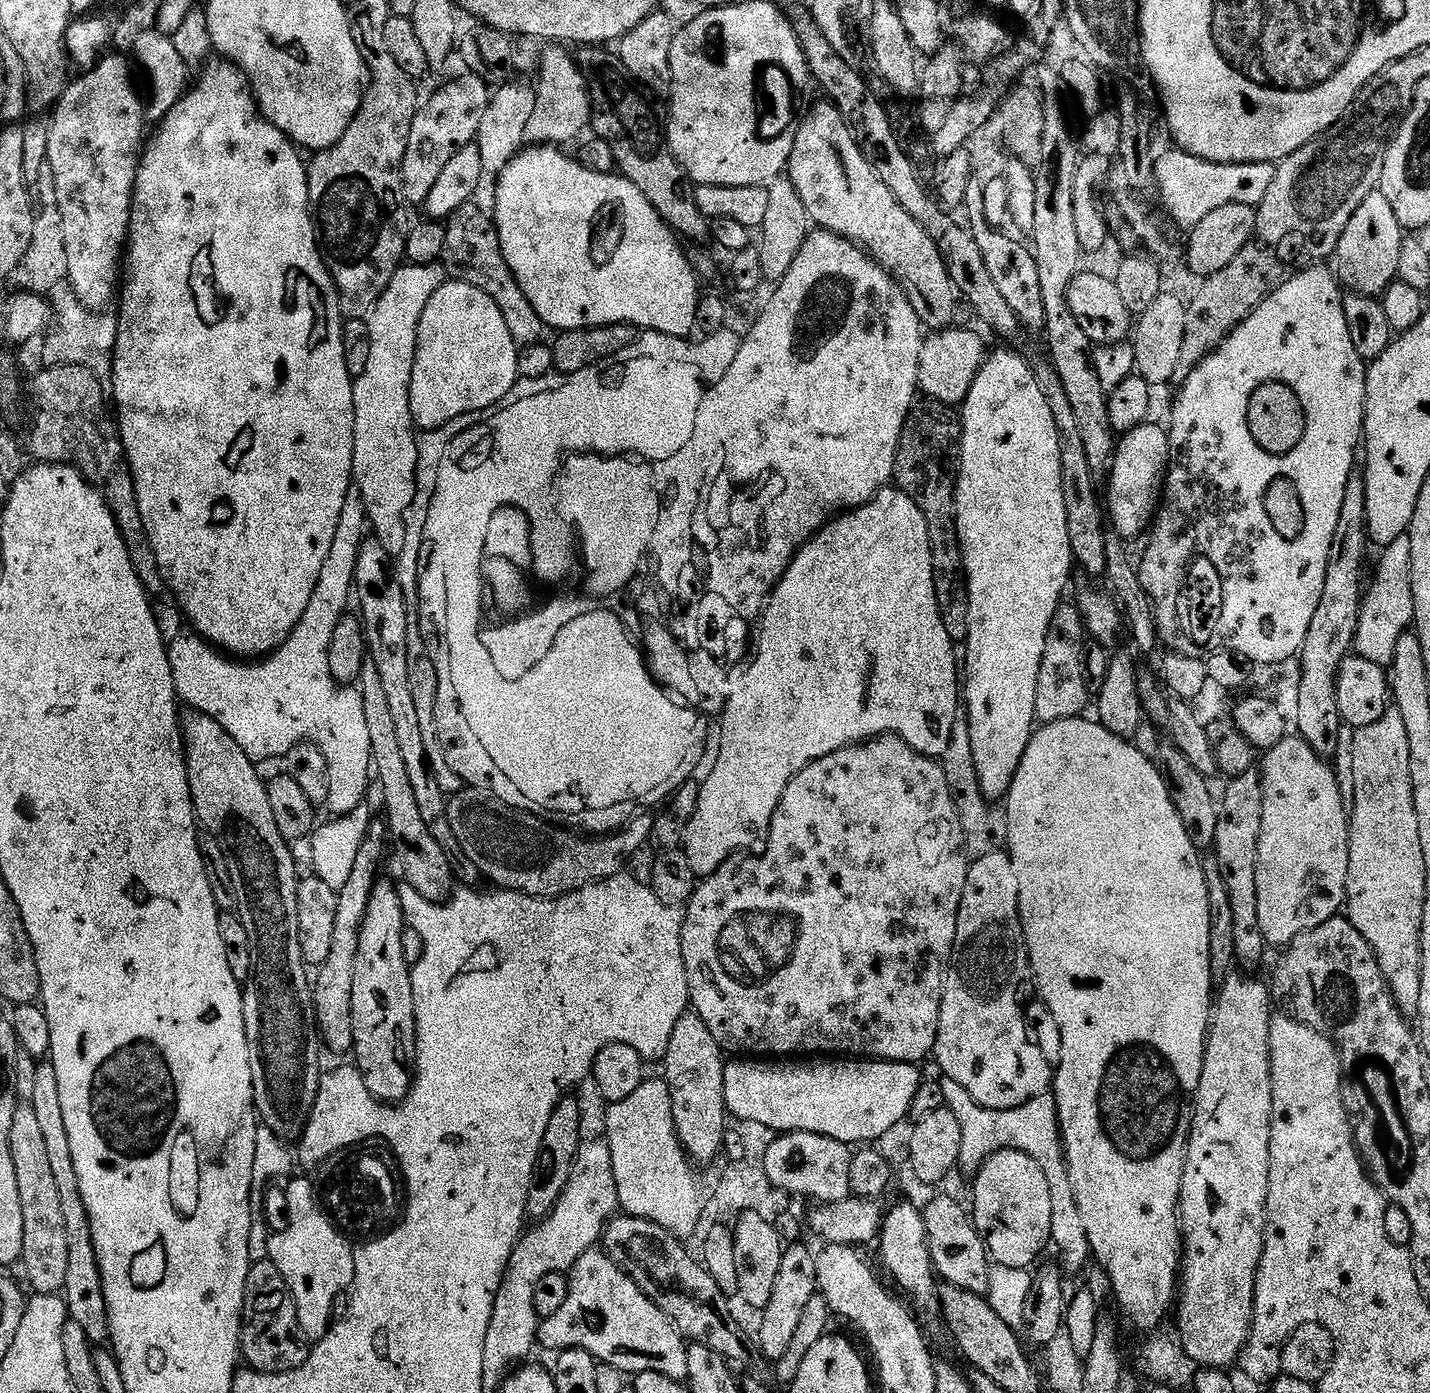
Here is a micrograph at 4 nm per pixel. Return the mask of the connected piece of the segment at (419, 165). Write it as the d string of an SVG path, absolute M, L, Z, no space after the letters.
M463 74L457 80L444 84L432 97L421 103L414 126L410 126L410 142L406 142L406 154L400 167L402 186L409 205L420 206L426 198L430 198L430 190L434 190L434 182L442 175L443 168L456 157L456 153L466 145L475 141L478 126L482 126L482 114L486 114L486 106L490 99L490 86L482 78L471 74Z

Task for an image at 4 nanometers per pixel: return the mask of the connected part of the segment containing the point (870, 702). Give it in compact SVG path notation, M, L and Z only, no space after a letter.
M889 486L883 488L883 490L876 495L870 502L866 502L861 508L854 508L850 512L843 513L831 520L812 537L800 547L800 551L796 553L792 561L789 562L788 568L784 572L784 577L778 581L776 588L772 591L772 595L767 599L764 611L762 613L763 619L768 619L768 632L764 632L760 636L760 645L756 648L756 656L751 657L751 664L747 671L747 676L739 683L739 687L736 688L735 696L732 697L732 702L727 707L729 713L727 716L727 724L724 729L724 752L721 755L720 764L717 765L717 772L714 773L712 780L708 781L708 787L704 789L703 799L697 800L697 804L700 806L700 812L693 812L693 816L688 822L688 827L685 828L683 833L682 851L684 857L690 862L690 866L694 870L694 874L698 878L703 878L714 874L718 870L718 866L722 866L722 862L726 862L730 857L743 853L743 848L748 848L756 840L756 835L767 833L772 826L772 819L774 818L774 810L778 810L780 805L780 799L782 794L786 790L786 786L790 786L792 779L800 773L808 764L813 764L818 758L822 758L826 754L831 752L837 752L839 748L846 748L849 744L859 744L861 742L867 742L874 736L887 736L889 734L894 736L901 736L902 739L911 746L914 750L918 750L923 756L931 756L933 758L943 757L943 752L947 750L952 744L952 735L956 732L956 715L961 715L962 712L962 676L958 671L958 652L954 649L954 642L950 638L950 634L946 634L946 626L942 622L940 617L940 611L938 610L938 598L936 597L936 591L934 590L934 566L932 565L932 547L930 546L930 534L928 533L928 527L926 526L926 518L924 517L924 509L919 508L905 492L900 491L895 486Z

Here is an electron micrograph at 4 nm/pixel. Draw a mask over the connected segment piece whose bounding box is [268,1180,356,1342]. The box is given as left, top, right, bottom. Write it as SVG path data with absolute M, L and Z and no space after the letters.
M292 1180L288 1184L288 1225L280 1233L268 1237L268 1259L282 1270L286 1286L291 1290L296 1303L296 1313L300 1323L300 1333L305 1341L315 1342L328 1333L334 1323L332 1311L336 1308L336 1299L347 1293L354 1282L354 1258L356 1253L347 1236L336 1227L331 1215L316 1201L318 1188L308 1180Z

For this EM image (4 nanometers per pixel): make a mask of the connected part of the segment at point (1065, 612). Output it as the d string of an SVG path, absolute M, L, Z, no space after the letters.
M1061 603L1046 634L1046 650L1042 654L1042 666L1038 674L1036 719L1041 725L1074 720L1083 713L1080 711L1088 704L1090 684L1087 652L1086 629L1080 611L1076 609L1075 603Z

